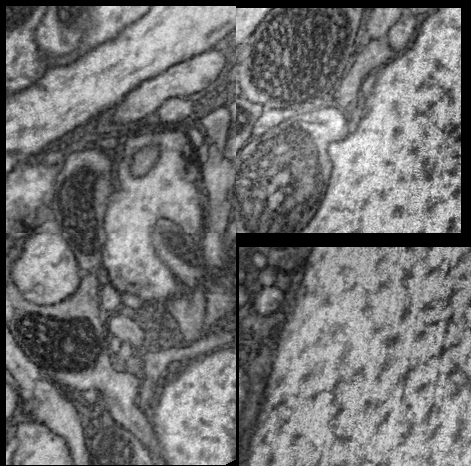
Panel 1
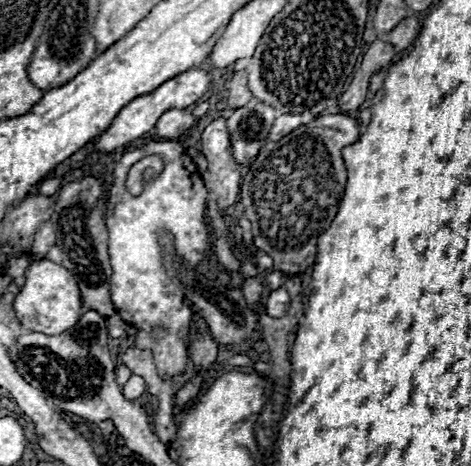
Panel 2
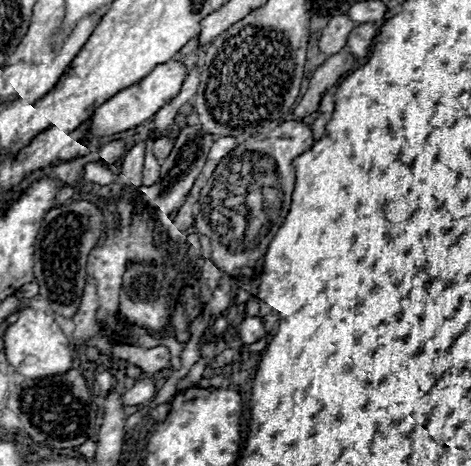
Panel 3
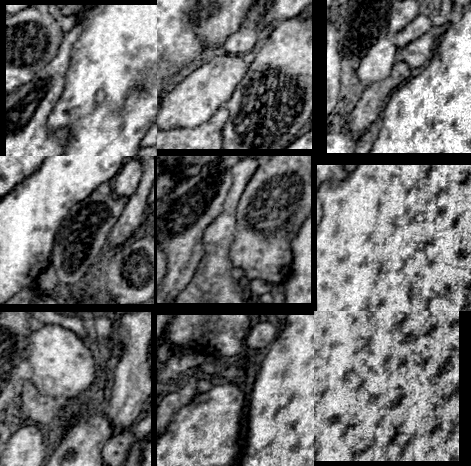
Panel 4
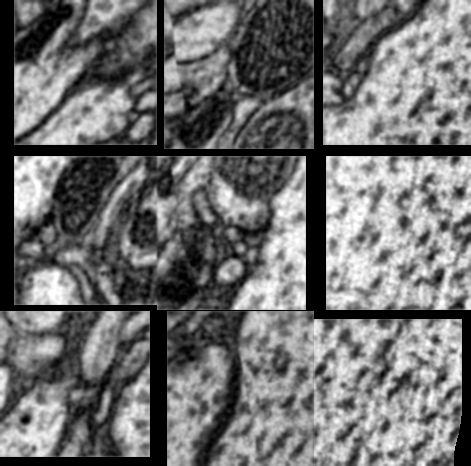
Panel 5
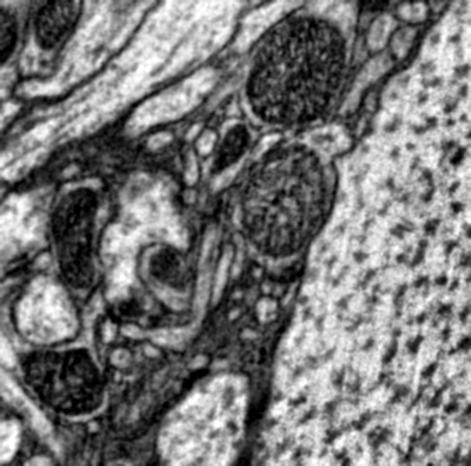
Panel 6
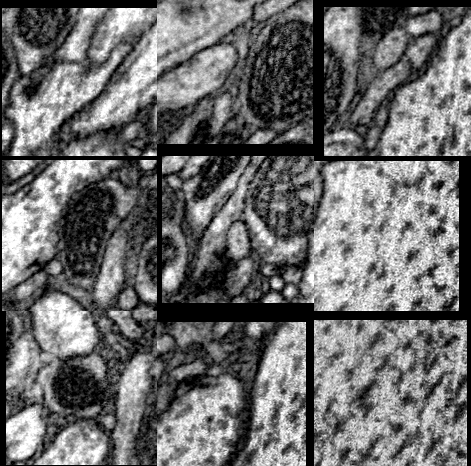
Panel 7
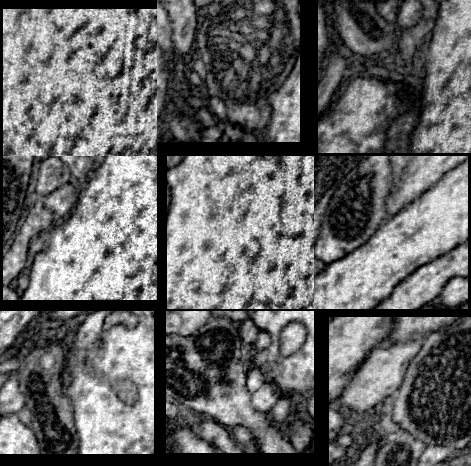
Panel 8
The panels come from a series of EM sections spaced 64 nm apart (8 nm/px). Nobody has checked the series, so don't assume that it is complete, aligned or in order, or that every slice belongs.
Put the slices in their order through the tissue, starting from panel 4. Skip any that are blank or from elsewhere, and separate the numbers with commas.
4, 5, 7, 3, 6, 1, 2, 8

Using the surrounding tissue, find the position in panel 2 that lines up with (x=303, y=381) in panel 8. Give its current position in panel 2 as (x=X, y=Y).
(x=168, y=374)

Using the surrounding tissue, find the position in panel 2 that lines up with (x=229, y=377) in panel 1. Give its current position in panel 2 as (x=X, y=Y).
(x=243, y=399)

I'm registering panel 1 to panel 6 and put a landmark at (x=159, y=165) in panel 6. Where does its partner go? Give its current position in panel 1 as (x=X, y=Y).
(x=171, y=141)

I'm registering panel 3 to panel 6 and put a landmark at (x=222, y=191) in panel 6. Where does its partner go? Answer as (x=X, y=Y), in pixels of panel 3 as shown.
(x=181, y=193)

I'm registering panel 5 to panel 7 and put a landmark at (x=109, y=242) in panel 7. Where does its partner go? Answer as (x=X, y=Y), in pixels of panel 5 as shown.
(x=100, y=209)

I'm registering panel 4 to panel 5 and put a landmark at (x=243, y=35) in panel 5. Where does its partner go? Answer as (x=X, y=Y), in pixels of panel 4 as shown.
(x=236, y=95)

